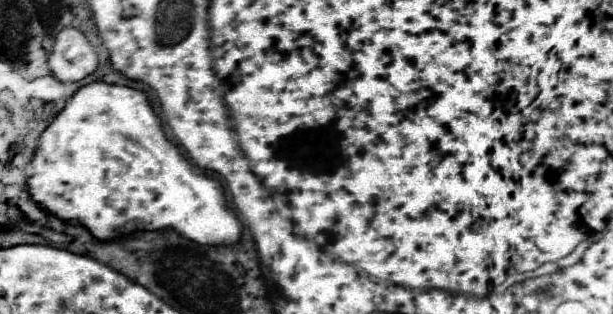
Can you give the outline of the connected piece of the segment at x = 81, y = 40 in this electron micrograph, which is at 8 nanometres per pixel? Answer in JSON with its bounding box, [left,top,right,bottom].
[50,29,98,81]

